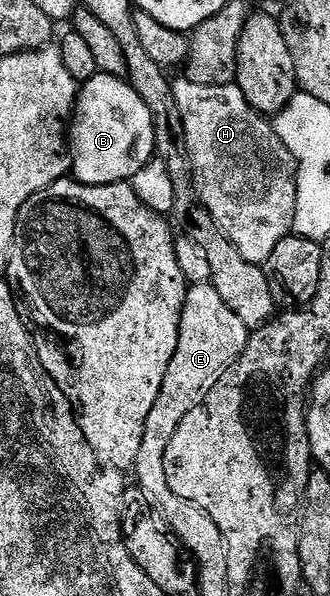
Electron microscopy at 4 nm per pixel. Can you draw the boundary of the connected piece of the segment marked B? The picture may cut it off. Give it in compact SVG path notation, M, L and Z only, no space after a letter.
M92 74L87 84L80 86L75 100L73 118L69 124L69 158L70 174L85 185L109 185L110 183L126 183L150 159L156 158L153 117L145 102L138 96L126 78L118 75Z

